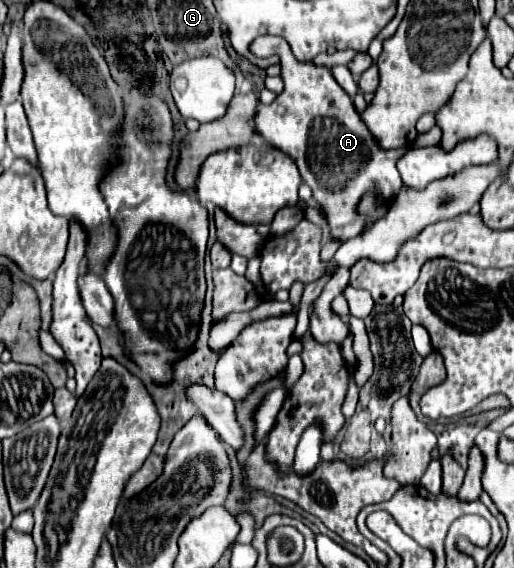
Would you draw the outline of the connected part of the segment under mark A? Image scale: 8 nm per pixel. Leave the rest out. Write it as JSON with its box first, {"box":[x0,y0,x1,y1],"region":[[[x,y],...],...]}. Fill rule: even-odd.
{"box":[250,35,406,241],"region":[[[260,35],[250,45],[250,51],[259,58],[280,57],[280,77],[284,81],[284,91],[270,105],[276,113],[266,115],[266,109],[260,107],[254,115],[254,125],[266,143],[294,159],[304,183],[312,189],[318,209],[326,217],[330,237],[346,241],[368,225],[368,215],[358,211],[362,195],[372,191],[376,205],[384,205],[400,191],[402,179],[396,169],[396,159],[406,149],[382,151],[366,123],[362,123],[350,95],[336,83],[330,69],[300,63],[288,49],[288,43],[274,35]]]}

